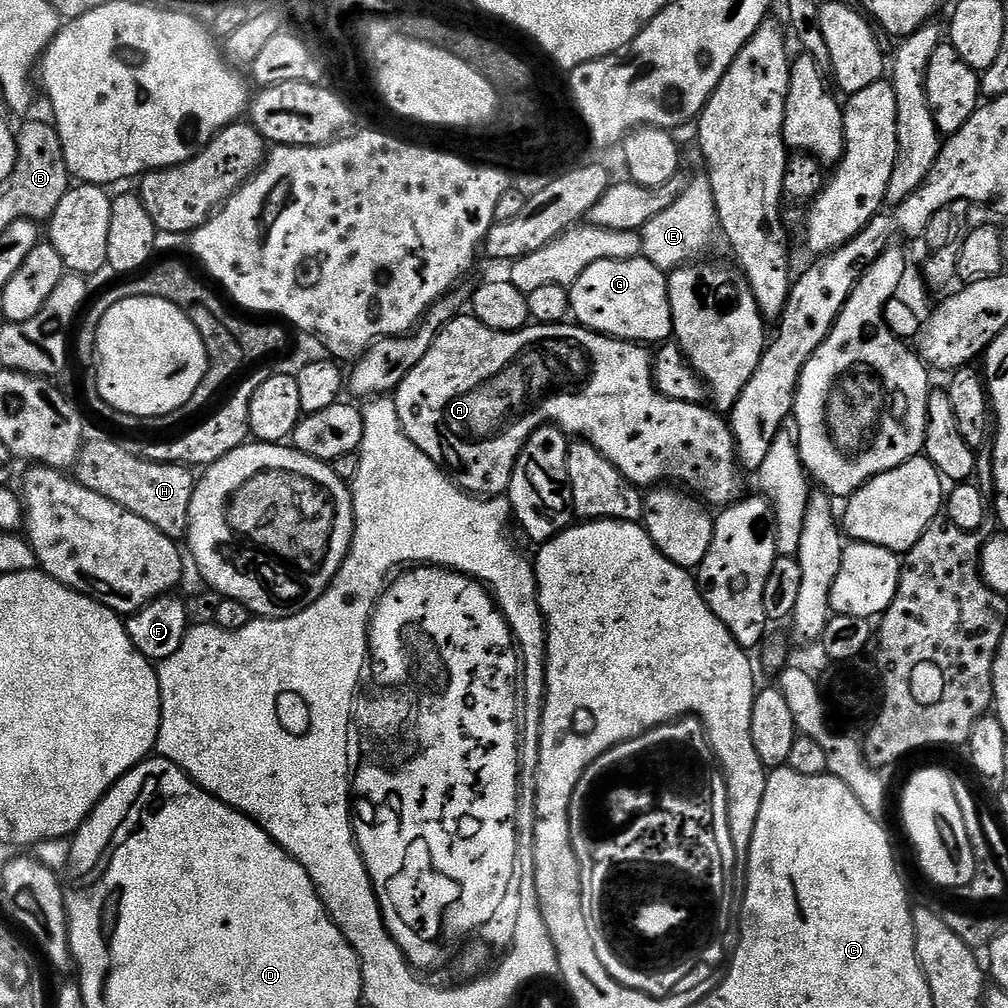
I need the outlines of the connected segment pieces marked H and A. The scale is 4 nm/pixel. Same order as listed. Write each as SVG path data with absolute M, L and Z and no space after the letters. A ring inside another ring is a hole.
M89 439L74 465L74 479L86 486L86 490L94 490L94 494L118 502L118 506L130 510L130 514L138 514L138 518L146 518L150 526L177 542L188 535L190 498L197 482L192 472L191 467L183 464L157 464L144 459L143 455L136 453L135 456L112 440Z
M458 314L437 332L430 350L426 350L426 358L422 358L418 366L410 369L404 381L396 387L394 393L396 413L400 419L400 425L404 428L405 434L412 439L414 446L418 446L418 450L425 452L434 463L439 464L445 472L449 473L465 492L481 498L503 497L506 492L506 482L512 478L516 459L524 449L524 443L532 436L532 432L545 426L555 426L569 437L583 438L595 446L631 484L656 486L661 482L680 482L676 480L684 479L689 484L687 487L701 501L709 505L727 506L736 503L745 495L746 489L744 489L743 480L745 477L742 475L740 461L736 455L736 439L732 437L731 423L721 413L704 404L678 402L657 392L656 384L652 381L652 357L653 353L643 344L630 340L618 340L614 336L602 336L599 332L591 332L589 328L582 328L575 322L562 324L532 322L518 329L517 332L499 332L486 326L471 314Z

